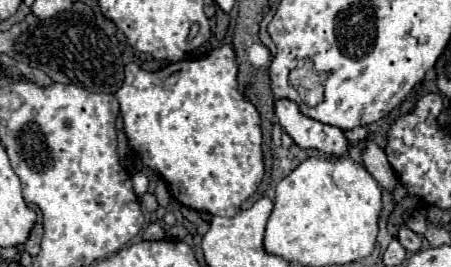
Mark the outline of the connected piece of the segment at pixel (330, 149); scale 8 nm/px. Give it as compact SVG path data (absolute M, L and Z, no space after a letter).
M277 98L275 116L281 128L295 140L299 148L311 148L323 154L333 154L333 156L347 154L349 142L345 140L343 130L329 124L321 124L305 116L295 102L287 98Z

